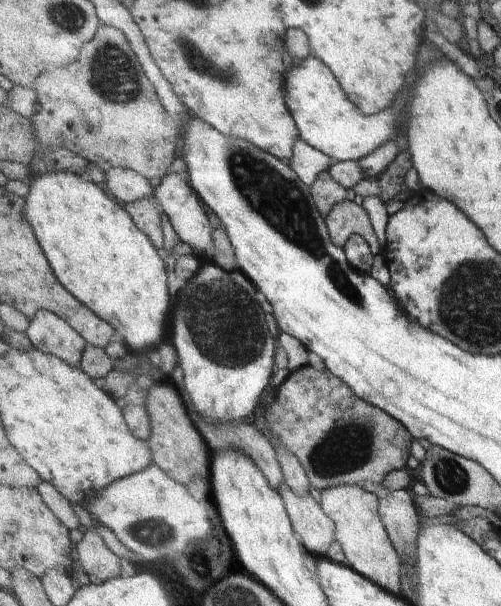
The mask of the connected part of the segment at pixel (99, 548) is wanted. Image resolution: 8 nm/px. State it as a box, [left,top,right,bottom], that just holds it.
[75,530,121,582]

